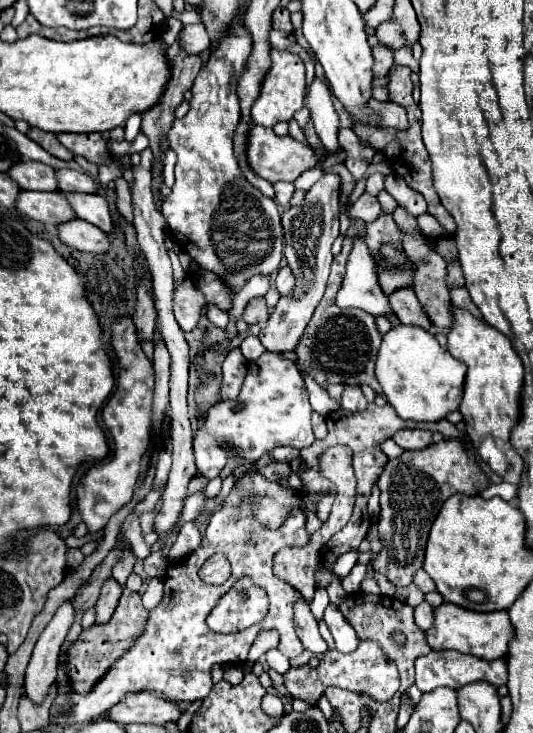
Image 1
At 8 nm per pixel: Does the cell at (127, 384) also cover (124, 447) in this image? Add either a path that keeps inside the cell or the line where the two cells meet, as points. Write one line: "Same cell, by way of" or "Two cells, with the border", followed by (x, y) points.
Same cell, by way of (126, 415)

